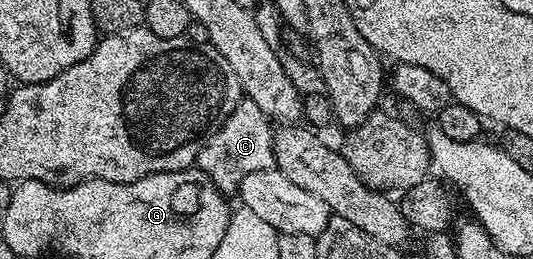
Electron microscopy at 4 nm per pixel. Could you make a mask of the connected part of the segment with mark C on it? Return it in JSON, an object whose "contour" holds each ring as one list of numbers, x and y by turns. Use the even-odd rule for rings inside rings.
{"contour":[[243,98,243,106,239,106,239,110,234,110,229,117,231,122,218,128,202,144,201,151,197,153,196,167,222,192,229,190,233,194,238,191,244,178,249,174,267,171,276,165,276,152,273,149,275,132,273,128,269,129,270,117,265,116,263,110,248,98],[245,106,251,106,253,110,245,112,243,116,241,110],[251,112,255,114,251,116]]}

